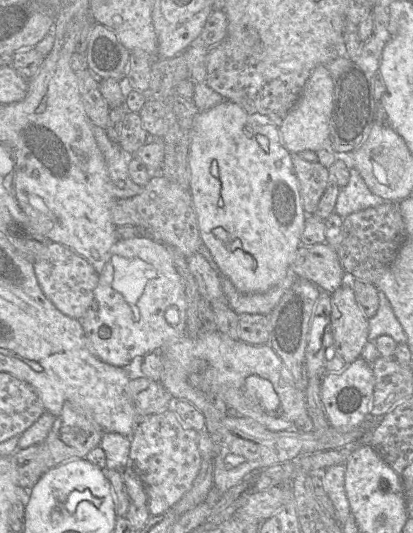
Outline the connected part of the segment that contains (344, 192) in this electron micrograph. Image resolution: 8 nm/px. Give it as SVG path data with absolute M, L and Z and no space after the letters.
M350 168L348 184L340 189L335 212L342 218L370 207L378 206L387 200L373 194L356 168Z

